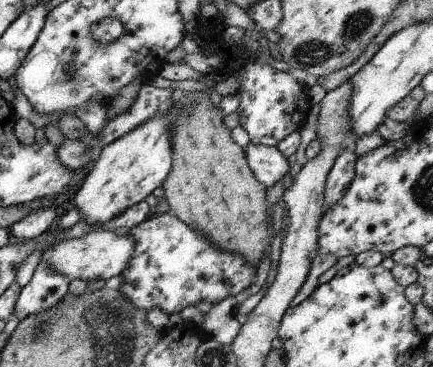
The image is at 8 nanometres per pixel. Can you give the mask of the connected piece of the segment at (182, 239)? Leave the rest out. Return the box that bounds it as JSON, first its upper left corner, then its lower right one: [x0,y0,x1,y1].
[120,212,257,314]

